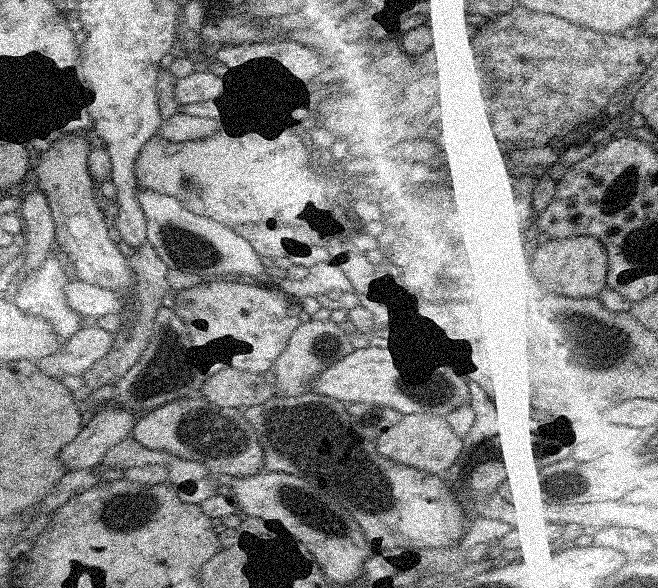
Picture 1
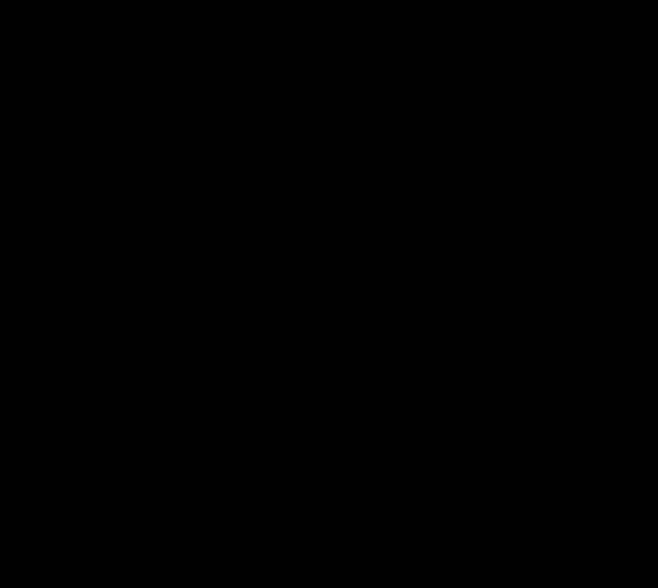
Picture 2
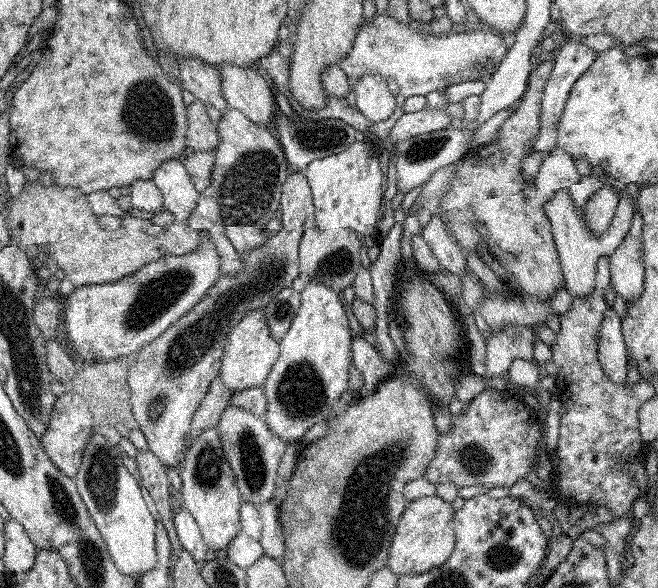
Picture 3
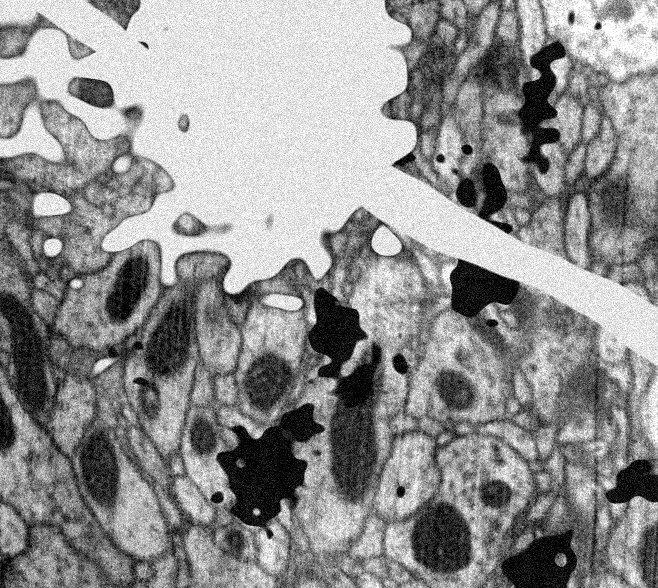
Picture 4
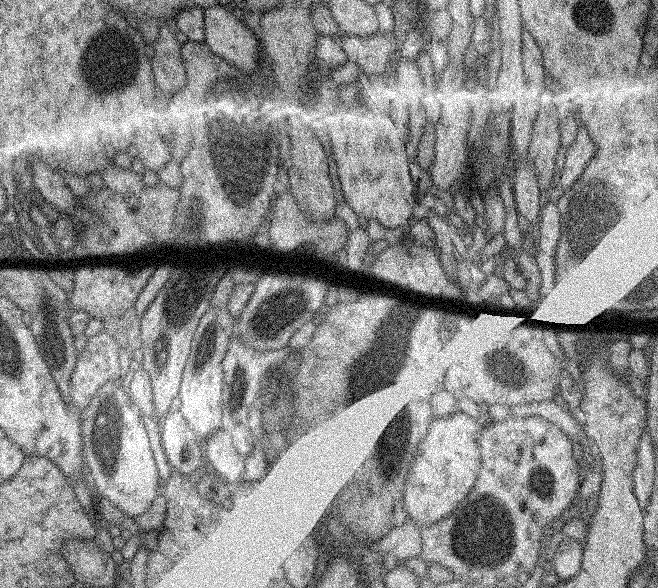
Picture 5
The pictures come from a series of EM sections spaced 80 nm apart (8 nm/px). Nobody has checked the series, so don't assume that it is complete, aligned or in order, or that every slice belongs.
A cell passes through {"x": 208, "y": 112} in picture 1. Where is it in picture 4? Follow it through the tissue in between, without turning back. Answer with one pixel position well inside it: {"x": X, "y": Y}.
{"x": 559, "y": 70}

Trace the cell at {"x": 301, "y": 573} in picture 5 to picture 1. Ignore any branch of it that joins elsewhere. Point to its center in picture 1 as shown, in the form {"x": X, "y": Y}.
{"x": 639, "y": 413}

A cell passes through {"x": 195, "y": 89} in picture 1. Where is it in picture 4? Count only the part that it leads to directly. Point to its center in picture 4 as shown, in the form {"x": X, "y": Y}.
{"x": 565, "y": 120}

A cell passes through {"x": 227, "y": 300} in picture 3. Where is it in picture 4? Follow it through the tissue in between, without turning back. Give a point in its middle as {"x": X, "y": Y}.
{"x": 158, "y": 380}

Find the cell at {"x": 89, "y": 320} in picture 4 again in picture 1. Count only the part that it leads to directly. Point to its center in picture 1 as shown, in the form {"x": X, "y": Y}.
{"x": 292, "y": 507}

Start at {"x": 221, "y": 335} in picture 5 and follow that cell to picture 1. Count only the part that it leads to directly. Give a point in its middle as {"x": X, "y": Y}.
{"x": 569, "y": 481}

